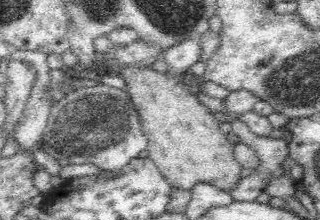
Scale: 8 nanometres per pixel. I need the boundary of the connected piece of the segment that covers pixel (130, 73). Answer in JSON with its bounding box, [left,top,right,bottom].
[113,66,244,193]

